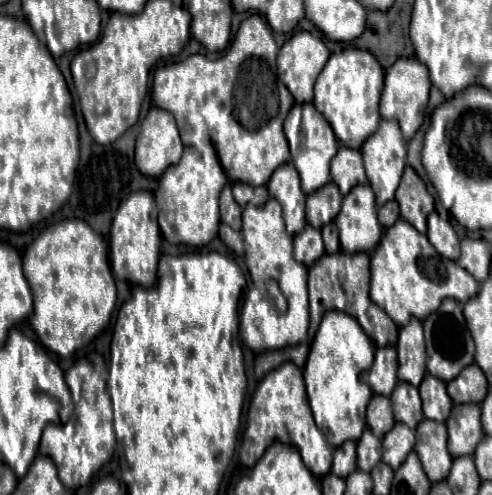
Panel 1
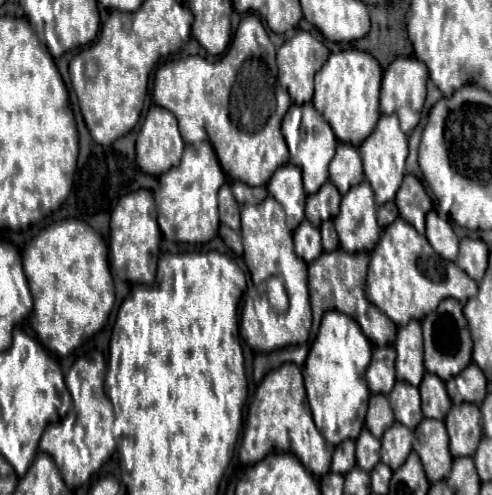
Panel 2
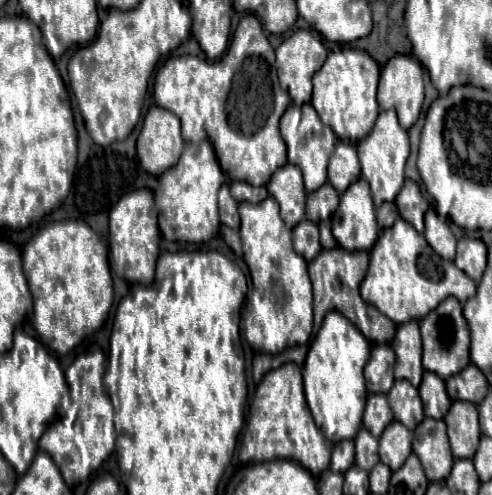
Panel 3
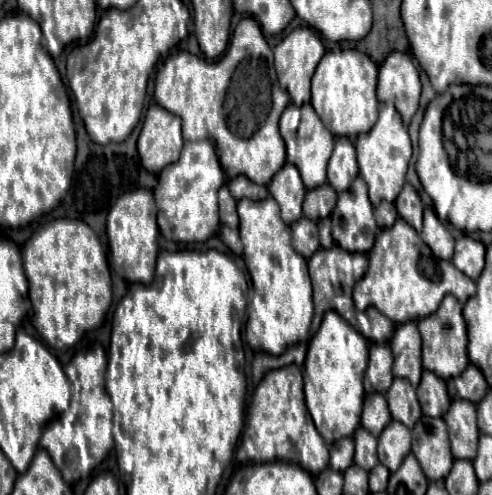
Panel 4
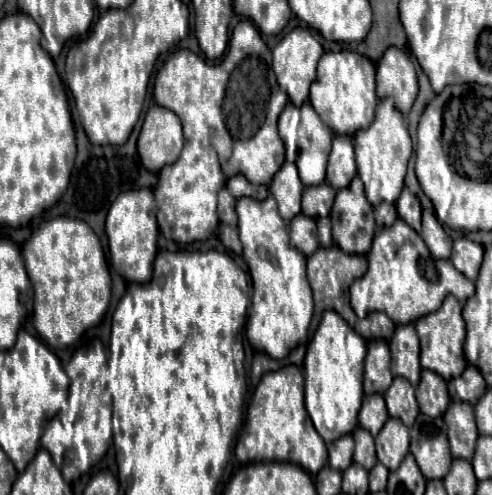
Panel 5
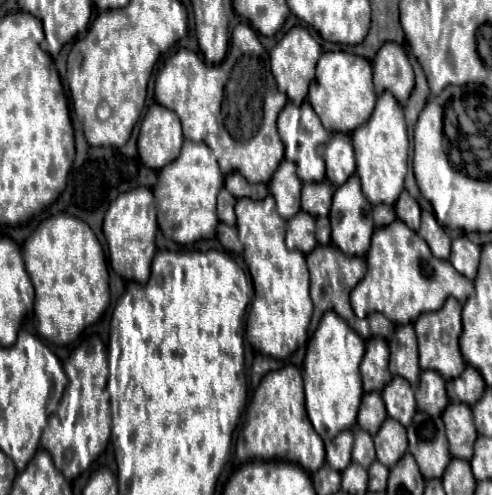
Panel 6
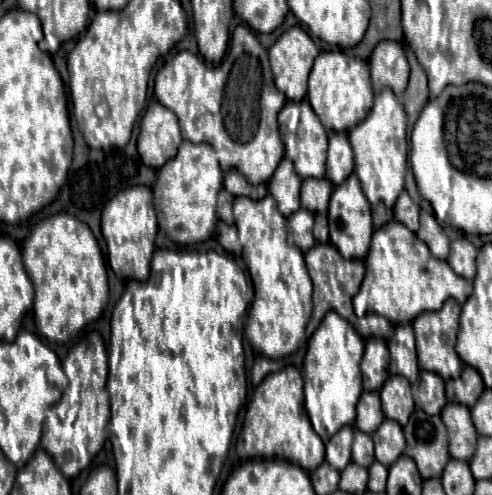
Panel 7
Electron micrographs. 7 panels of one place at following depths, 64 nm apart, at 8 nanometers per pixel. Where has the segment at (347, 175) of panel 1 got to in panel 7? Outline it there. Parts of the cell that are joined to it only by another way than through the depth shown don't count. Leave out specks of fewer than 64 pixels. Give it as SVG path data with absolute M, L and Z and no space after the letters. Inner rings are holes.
M346 132L330 134L328 158L326 158L326 178L332 180L334 186L342 184L354 170L354 156L348 144Z

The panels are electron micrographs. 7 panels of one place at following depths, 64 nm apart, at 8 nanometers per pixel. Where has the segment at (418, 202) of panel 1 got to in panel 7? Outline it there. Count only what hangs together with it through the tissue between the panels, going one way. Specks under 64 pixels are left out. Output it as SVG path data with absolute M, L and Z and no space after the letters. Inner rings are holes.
M402 192L396 206L394 206L394 218L404 224L408 230L416 232L419 229L420 207L412 202L412 198L408 196L408 192Z

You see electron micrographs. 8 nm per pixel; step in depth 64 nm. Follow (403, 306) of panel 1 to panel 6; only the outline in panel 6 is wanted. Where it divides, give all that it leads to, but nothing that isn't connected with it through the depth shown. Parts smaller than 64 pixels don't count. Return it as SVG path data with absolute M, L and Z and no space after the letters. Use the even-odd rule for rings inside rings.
M394 220L374 232L366 263L364 280L350 294L350 304L358 318L380 312L396 324L412 324L420 314L440 310L448 296L454 296L460 304L464 304L474 290L472 280L460 276L448 260L432 256L428 244L402 220Z

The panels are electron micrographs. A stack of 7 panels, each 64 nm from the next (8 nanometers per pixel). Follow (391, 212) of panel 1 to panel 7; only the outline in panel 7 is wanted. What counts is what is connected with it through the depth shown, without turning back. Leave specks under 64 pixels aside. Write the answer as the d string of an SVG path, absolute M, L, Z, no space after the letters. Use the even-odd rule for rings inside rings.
M378 204L372 208L372 222L374 222L374 228L380 228L384 226L386 222L390 222L394 218L392 210L390 208L384 208L384 204Z

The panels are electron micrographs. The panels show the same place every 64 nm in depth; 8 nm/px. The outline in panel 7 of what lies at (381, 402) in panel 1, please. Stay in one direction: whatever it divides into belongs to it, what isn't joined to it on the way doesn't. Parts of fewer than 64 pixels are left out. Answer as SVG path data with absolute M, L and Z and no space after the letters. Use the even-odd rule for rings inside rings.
M362 392L358 406L356 406L356 428L372 434L384 420L384 412L380 406L378 392Z

